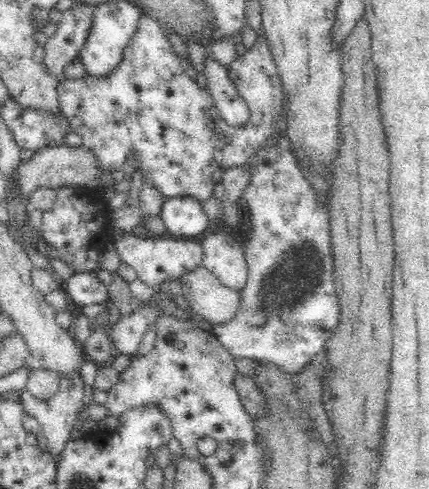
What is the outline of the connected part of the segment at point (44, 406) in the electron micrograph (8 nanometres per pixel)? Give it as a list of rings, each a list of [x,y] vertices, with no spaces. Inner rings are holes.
[[[78,372],[78,375],[72,375],[70,380],[61,380],[59,390],[52,399],[40,401],[34,398],[34,396],[25,389],[21,391],[21,406],[23,407],[23,412],[26,413],[26,415],[34,417],[40,427],[42,427],[42,434],[46,436],[47,455],[50,456],[56,464],[58,464],[58,460],[62,460],[62,454],[64,454],[70,442],[70,432],[76,427],[77,418],[83,410],[85,387],[85,382]]]

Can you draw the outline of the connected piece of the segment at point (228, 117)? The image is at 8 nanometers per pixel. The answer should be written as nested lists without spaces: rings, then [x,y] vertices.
[[[206,56],[204,74],[213,93],[214,104],[221,117],[234,127],[244,127],[251,112],[245,99],[232,84],[227,67],[212,56]]]

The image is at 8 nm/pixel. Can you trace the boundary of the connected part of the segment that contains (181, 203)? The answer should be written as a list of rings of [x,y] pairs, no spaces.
[[[191,196],[164,199],[158,216],[163,219],[167,232],[176,238],[203,233],[210,223],[202,203]]]

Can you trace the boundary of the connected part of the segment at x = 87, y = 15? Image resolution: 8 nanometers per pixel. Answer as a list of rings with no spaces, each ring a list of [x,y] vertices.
[[[77,2],[65,10],[61,22],[54,26],[52,36],[44,44],[44,71],[59,81],[65,79],[66,65],[79,57],[85,46],[94,9],[95,4]]]

